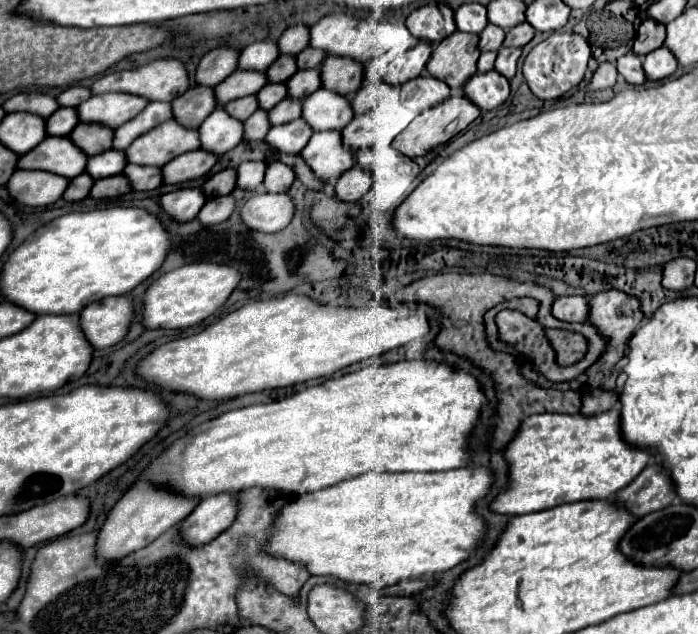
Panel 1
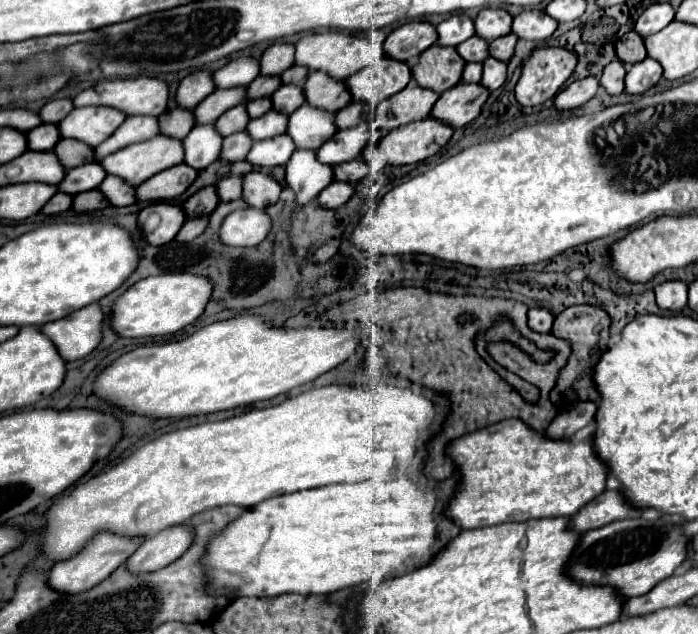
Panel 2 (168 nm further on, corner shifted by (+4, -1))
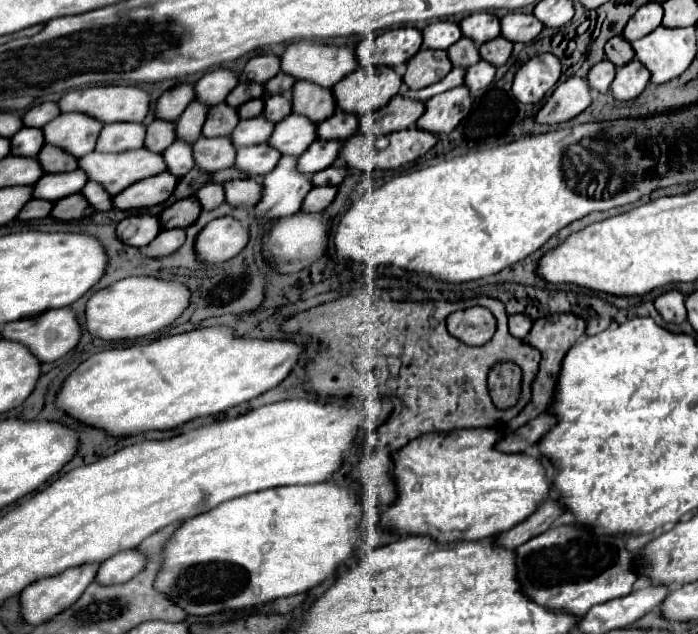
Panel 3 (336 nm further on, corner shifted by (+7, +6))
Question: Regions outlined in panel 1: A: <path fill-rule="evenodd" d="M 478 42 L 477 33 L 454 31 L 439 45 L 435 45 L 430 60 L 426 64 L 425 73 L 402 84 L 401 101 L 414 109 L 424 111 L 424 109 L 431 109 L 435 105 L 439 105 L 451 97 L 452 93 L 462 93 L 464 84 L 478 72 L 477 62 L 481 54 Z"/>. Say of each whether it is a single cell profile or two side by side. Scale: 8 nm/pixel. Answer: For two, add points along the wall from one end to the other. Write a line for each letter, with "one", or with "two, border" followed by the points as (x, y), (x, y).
A: two, border (425, 72), (442, 80), (452, 92)

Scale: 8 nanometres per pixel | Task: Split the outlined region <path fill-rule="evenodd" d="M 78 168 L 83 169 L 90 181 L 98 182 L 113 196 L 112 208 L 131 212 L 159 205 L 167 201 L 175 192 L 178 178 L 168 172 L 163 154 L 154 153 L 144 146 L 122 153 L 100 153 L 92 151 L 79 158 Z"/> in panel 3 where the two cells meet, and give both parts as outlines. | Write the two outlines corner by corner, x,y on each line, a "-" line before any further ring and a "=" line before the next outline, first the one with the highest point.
143,146
140,149
131,149
122,153
100,153
93,150
92,153
79,158
78,168
83,169
88,180
98,182
111,196
115,196
130,185
146,180
146,177
163,173
167,170
167,164
164,162
163,154
154,153
=
168,170
159,173
158,176
146,177
146,180
138,181
113,196
112,208
129,214
159,205
167,201
175,192
177,182
177,176
172,176

